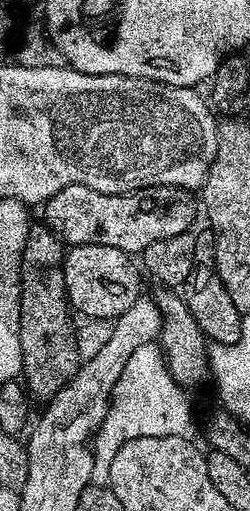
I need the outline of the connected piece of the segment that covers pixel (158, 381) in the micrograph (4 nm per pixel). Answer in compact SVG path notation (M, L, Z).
M147 343L136 347L128 359L128 363L122 368L120 379L114 384L114 391L110 399L110 410L104 419L104 423L98 428L98 432L92 441L94 450L94 475L95 485L106 485L110 480L110 468L116 451L124 443L141 437L184 437L189 438L194 429L194 413L190 410L190 397L185 388L174 381L170 372L166 369L166 358L162 356L162 346L158 343Z

